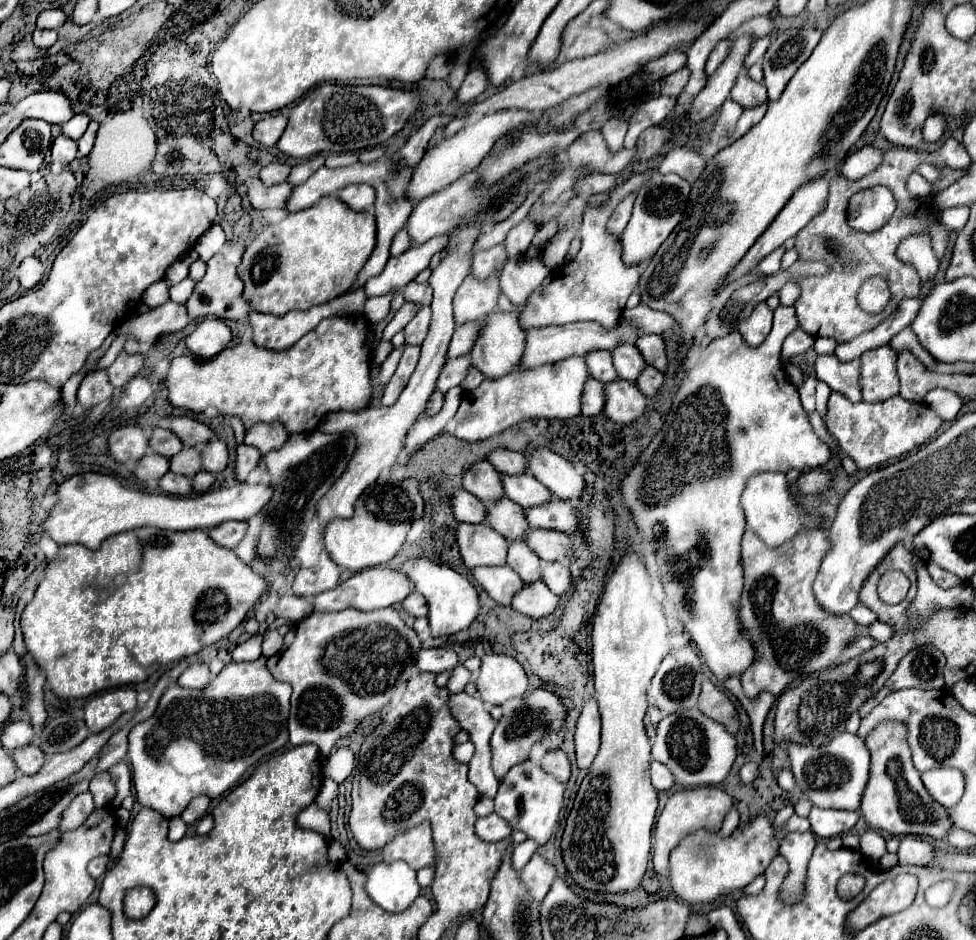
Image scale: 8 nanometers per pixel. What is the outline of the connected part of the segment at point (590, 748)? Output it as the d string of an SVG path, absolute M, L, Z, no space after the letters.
M586 700L576 724L576 764L590 768L600 746L600 714L596 700Z

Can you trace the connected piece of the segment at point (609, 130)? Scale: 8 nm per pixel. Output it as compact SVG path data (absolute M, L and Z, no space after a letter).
M612 116L610 120L606 120L606 124L602 126L604 140L606 140L606 144L608 144L608 148L610 148L612 152L616 152L616 150L622 148L626 130L628 130L628 122L622 120L622 118L614 118L614 116Z

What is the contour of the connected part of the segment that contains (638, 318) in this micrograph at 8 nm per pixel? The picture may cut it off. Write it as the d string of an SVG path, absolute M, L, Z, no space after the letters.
M640 304L632 310L626 310L622 314L622 320L634 320L634 324L638 324L638 332L662 334L668 328L676 330L676 322L672 316L668 316L666 312L656 312L644 304Z

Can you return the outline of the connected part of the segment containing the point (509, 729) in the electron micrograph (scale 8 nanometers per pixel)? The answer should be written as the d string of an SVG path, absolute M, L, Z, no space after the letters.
M536 688L534 692L530 692L526 696L524 702L530 702L530 704L540 704L540 708L520 708L518 712L514 712L512 716L502 716L498 720L498 726L492 734L492 740L490 740L490 748L492 748L492 770L494 770L494 776L498 780L504 778L504 774L518 762L526 760L528 754L530 754L530 748L536 744L536 742L542 742L542 738L548 734L548 732L560 732L564 728L564 722L566 722L566 706L562 704L562 700L558 698L558 694L550 692L550 690L542 690L542 688Z

